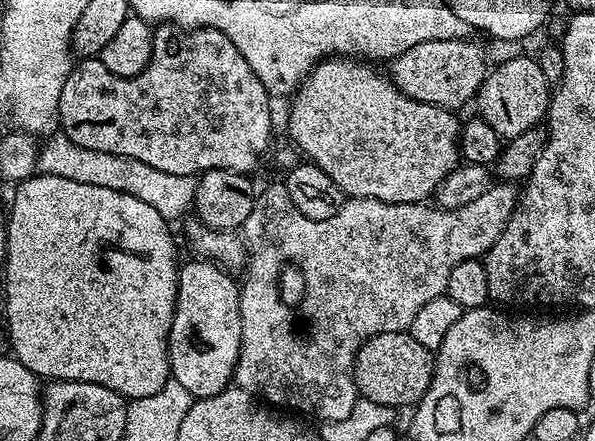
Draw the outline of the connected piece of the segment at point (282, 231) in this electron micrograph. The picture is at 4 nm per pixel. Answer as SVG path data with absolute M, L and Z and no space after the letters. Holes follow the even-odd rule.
M277 180L277 182L271 183L262 194L260 191L251 208L251 216L247 216L243 227L243 241L247 251L249 275L246 276L245 282L243 278L240 283L243 336L241 337L239 360L233 370L235 385L241 390L246 390L248 394L264 400L270 407L286 406L289 409L286 411L296 412L298 415L310 414L311 417L318 418L318 423L321 424L341 420L343 416L347 416L359 400L357 385L353 379L353 365L355 364L355 356L363 343L371 336L383 332L408 331L411 320L415 320L415 312L419 312L419 308L423 308L423 304L428 304L430 300L435 300L445 294L447 279L451 276L451 268L455 268L455 264L459 264L463 260L481 258L488 254L489 249L495 244L495 240L499 240L507 220L513 215L513 209L517 207L519 190L513 184L498 185L490 185L489 190L483 192L483 196L471 200L471 204L463 204L462 207L457 207L454 210L442 210L436 204L426 204L425 202L384 202L374 198L349 198L343 204L343 208L339 208L339 212L335 212L335 216L331 216L331 220L311 220L307 216L303 216L303 212L299 212L299 208L295 208L295 204L291 204L291 196L287 196L284 181ZM286 264L298 266L305 281L305 297L302 298L299 307L301 319L298 322L293 319L294 307L281 301L281 293L274 285L281 267Z

